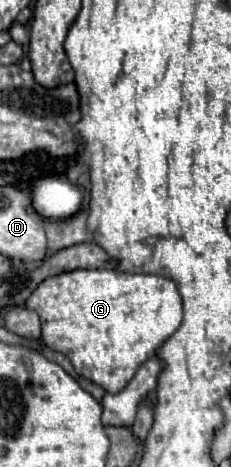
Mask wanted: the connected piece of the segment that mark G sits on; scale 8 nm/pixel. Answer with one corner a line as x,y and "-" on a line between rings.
73,270
47,278
25,302
41,318
41,338
51,350
65,354
75,372
109,394
121,392
135,376
139,366
151,358
165,340
179,328
183,318
183,304
173,280
157,274
133,274
117,270

